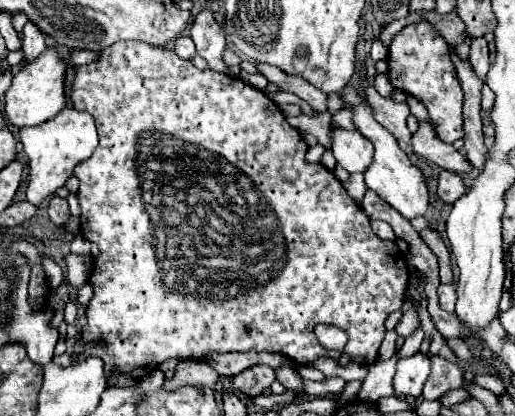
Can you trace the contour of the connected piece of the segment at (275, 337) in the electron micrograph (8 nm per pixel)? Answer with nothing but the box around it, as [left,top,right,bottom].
[72,41,410,379]

